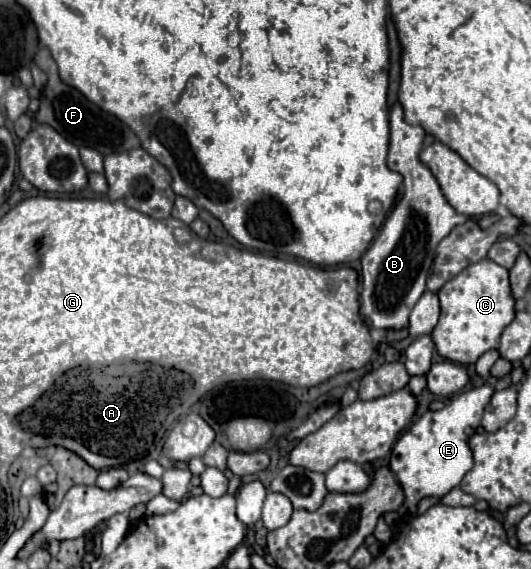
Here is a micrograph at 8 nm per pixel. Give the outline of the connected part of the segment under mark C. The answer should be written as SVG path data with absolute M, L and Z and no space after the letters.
M484 258L462 270L456 278L438 290L442 314L436 328L430 332L432 342L442 358L456 364L474 364L484 352L496 350L502 330L514 320L514 296L510 288L508 270Z

